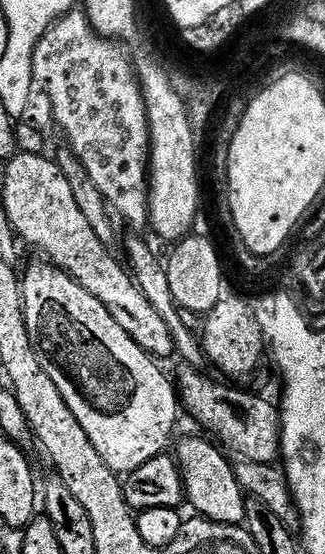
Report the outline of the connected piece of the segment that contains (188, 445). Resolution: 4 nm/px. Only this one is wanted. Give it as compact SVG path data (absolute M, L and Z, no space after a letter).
M186 439L179 445L176 463L180 468L185 498L190 498L191 505L198 510L197 514L201 518L209 519L215 525L241 524L246 518L248 506L247 500L242 500L244 490L234 475L234 467L230 463L226 464L227 456L214 443L213 445L202 439Z

